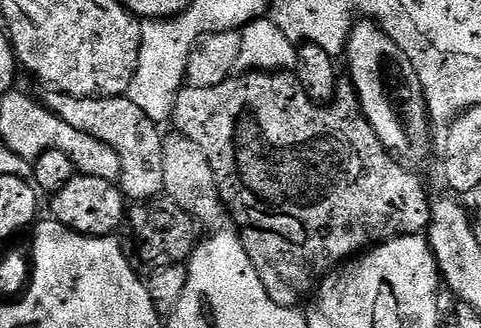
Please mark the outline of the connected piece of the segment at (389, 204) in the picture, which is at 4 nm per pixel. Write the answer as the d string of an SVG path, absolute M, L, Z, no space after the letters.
M248 71L237 77L228 78L222 84L213 85L211 88L183 86L176 97L172 123L173 126L178 126L175 127L177 134L191 138L204 151L215 174L223 208L229 214L230 211L234 214L233 226L240 232L244 249L260 277L260 285L264 285L268 297L272 297L276 305L297 308L298 302L306 294L309 296L319 286L320 280L331 274L339 265L345 264L377 244L388 242L389 239L398 239L402 235L422 235L429 228L432 199L426 196L426 187L422 184L421 177L414 172L417 170L408 169L407 164L395 159L378 140L376 133L363 117L358 106L358 95L349 82L339 82L333 100L325 105L319 105L304 93L304 89L298 83L297 74L284 71Z

